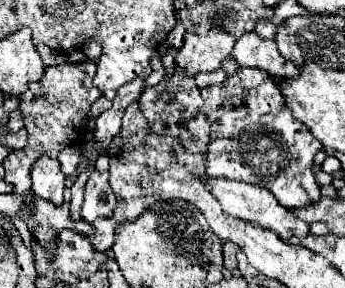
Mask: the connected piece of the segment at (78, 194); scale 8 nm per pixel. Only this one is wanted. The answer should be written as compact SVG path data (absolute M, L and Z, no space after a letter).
M91 160L91 166L79 174L77 182L71 186L71 220L81 220L81 206L83 206L83 186L85 186L85 180L87 180L87 174L95 168L95 160Z

